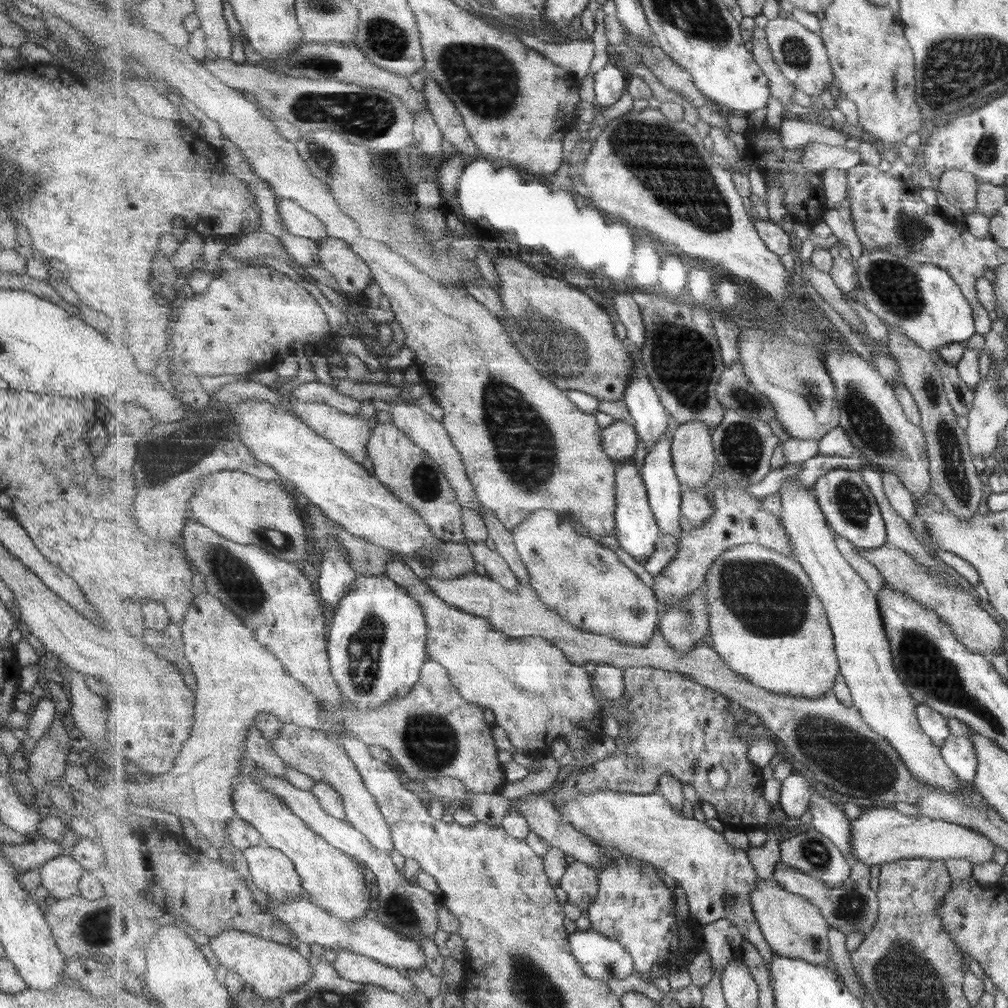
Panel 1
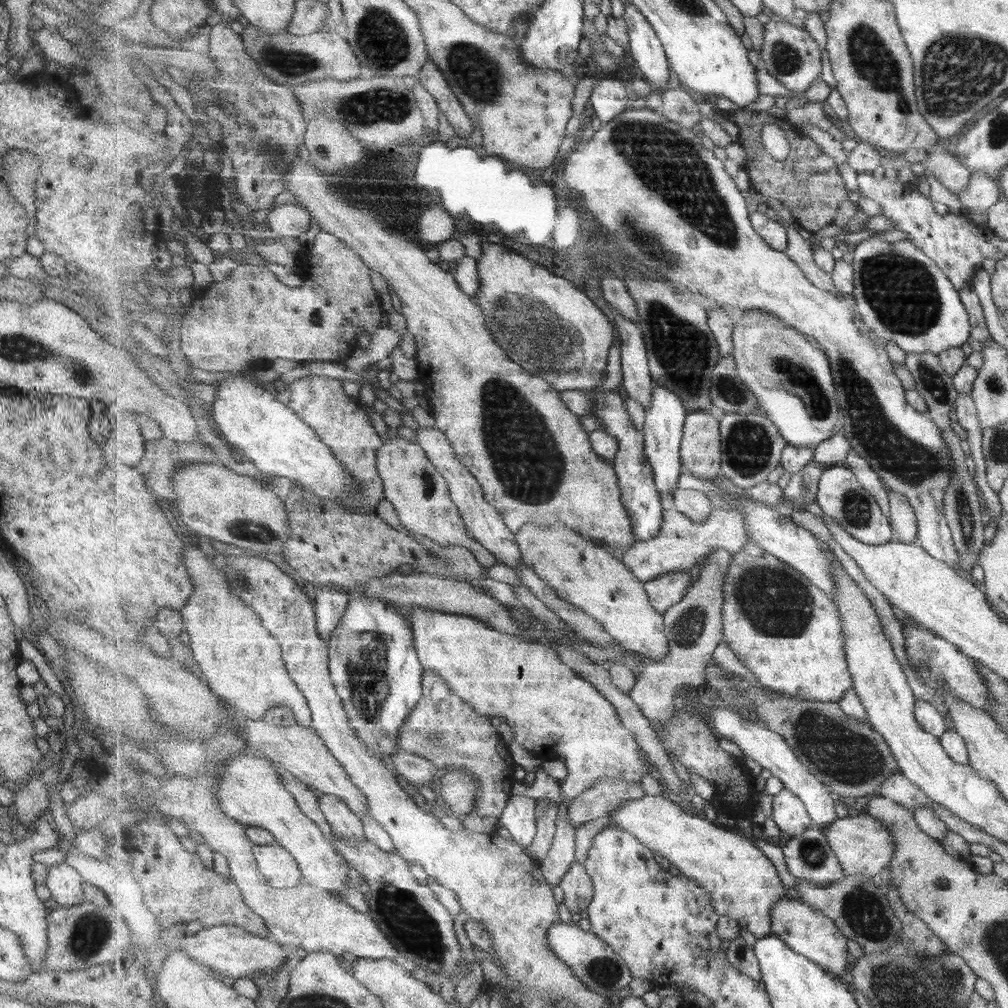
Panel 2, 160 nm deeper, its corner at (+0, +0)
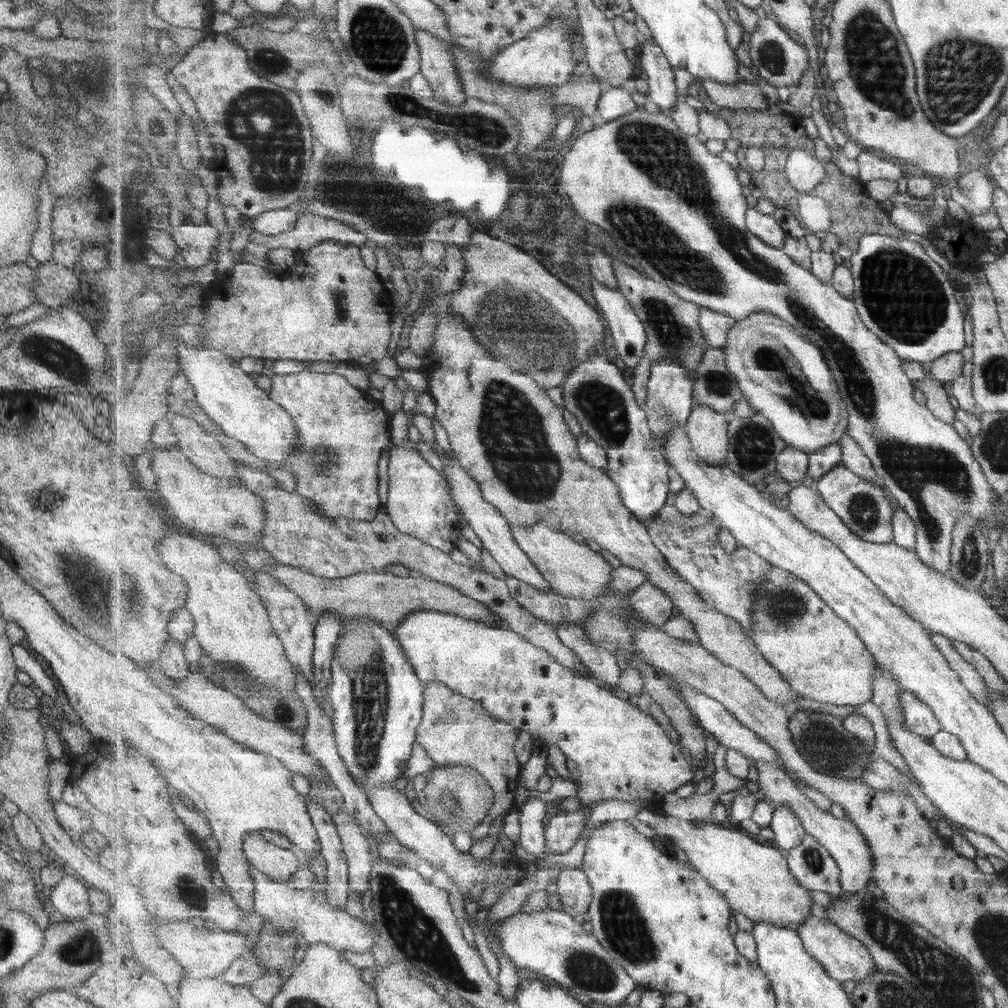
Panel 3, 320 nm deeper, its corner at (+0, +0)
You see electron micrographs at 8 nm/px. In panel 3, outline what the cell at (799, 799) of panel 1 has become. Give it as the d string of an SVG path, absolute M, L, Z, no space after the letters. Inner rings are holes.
M786 804L775 808L770 828L774 832L773 841L776 847L783 853L800 846L808 834L801 819Z

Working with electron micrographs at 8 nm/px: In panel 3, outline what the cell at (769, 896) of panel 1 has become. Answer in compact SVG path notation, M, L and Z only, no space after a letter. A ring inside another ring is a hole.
M813 915L797 929L799 936L802 938L803 946L819 963L821 963L831 978L835 980L851 980L855 984L867 980L876 972L877 964L873 960L867 946L862 940L851 936L845 932L839 925L828 919L817 918Z

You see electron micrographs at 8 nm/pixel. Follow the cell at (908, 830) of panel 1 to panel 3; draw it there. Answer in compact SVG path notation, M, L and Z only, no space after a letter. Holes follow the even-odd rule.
M763 761L753 762L759 771L758 786L764 793L764 800L772 802L774 807L781 807L786 804L787 807L793 809L793 813L803 822L805 831L813 836L827 851L831 857L838 862L842 873L841 882L842 889L847 893L859 893L869 886L869 880L873 879L875 874L873 851L867 843L867 838L863 836L863 832L859 831L859 827L855 825L848 817L842 820L835 818L830 812L823 812L821 808L817 808L818 804L811 800L796 783L796 780L779 765L764 763Z

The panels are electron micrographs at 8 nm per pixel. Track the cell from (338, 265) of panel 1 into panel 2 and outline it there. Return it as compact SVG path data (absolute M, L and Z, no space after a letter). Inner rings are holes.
M322 230L317 235L313 246L305 250L305 258L307 258L305 264L297 266L297 269L294 270L294 273L301 279L301 285L298 287L289 287L283 284L281 280L277 280L275 274L273 274L265 264L245 264L238 266L232 272L232 275L223 282L215 281L207 288L207 291L198 294L191 305L186 308L186 314L182 319L182 327L180 328L182 350L190 366L207 372L230 372L238 374L242 370L252 369L252 362L255 362L255 360L267 360L272 363L278 359L295 360L299 363L307 361L340 362L347 359L358 347L357 338L359 338L359 334L362 332L373 334L373 332L385 325L386 316L383 308L381 308L379 296L377 292L375 292L375 288L373 288L373 282L371 282L371 268L344 240L341 240L338 236L332 235L330 232Z

